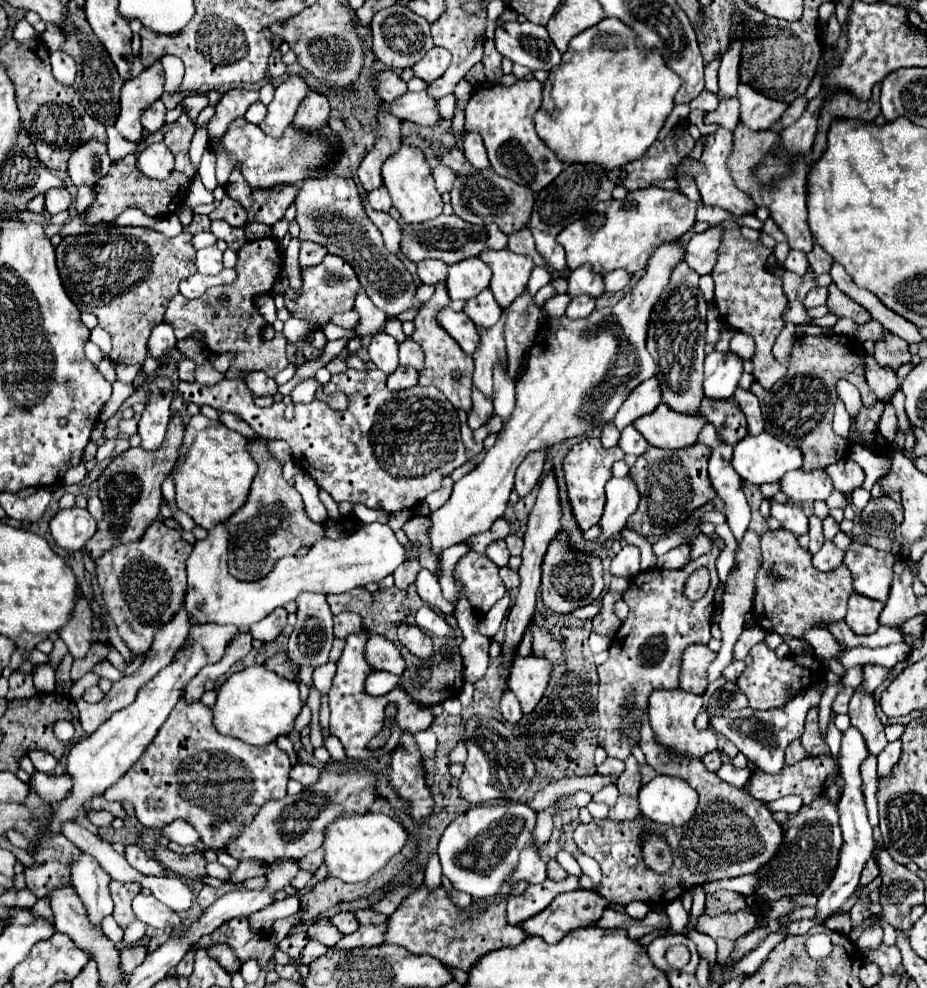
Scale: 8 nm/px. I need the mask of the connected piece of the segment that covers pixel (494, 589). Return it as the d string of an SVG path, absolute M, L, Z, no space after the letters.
M470 552L464 558L460 558L460 562L454 568L454 576L464 584L468 600L470 600L470 604L472 604L472 608L478 616L484 616L506 592L500 576L498 576L498 566L492 564L488 560L488 556L482 556L482 554L476 554L476 552Z

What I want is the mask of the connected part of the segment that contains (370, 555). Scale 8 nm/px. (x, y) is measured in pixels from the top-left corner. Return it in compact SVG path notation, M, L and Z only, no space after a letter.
M372 522L372 524L362 524L356 532L352 532L352 536L344 536L338 540L318 540L312 550L302 558L296 560L294 556L282 558L276 562L276 566L272 568L272 572L256 582L240 582L236 578L230 576L228 566L226 566L226 556L228 554L228 532L226 526L216 526L208 532L208 538L198 540L194 544L194 550L190 554L190 558L186 560L186 568L188 568L188 590L186 590L186 608L188 608L188 616L190 616L190 626L192 624L232 624L236 628L250 628L252 624L256 624L258 620L262 620L264 616L268 616L274 608L284 606L290 600L296 600L296 596L302 590L312 590L312 592L320 592L320 594L340 594L340 592L348 592L356 586L366 586L368 582L380 582L384 576L392 574L410 554L404 550L404 546L396 540L392 528L388 524L380 524L380 522Z

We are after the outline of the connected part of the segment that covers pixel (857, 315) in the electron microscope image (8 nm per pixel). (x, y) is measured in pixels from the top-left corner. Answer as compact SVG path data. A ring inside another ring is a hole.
M830 284L828 290L830 290L830 294L828 294L826 306L828 306L828 312L830 312L830 314L834 314L834 316L838 316L838 318L850 318L850 320L854 320L856 324L864 324L864 322L870 320L868 312L866 312L860 304L856 304L856 302L850 300L848 296L844 296L844 292L840 292L840 290L836 288L836 284Z

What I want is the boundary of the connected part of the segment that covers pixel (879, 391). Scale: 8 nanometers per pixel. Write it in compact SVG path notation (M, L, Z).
M866 356L866 366L868 366L868 386L876 394L876 398L884 402L886 396L890 396L898 388L898 378L890 368L878 366L872 356Z

